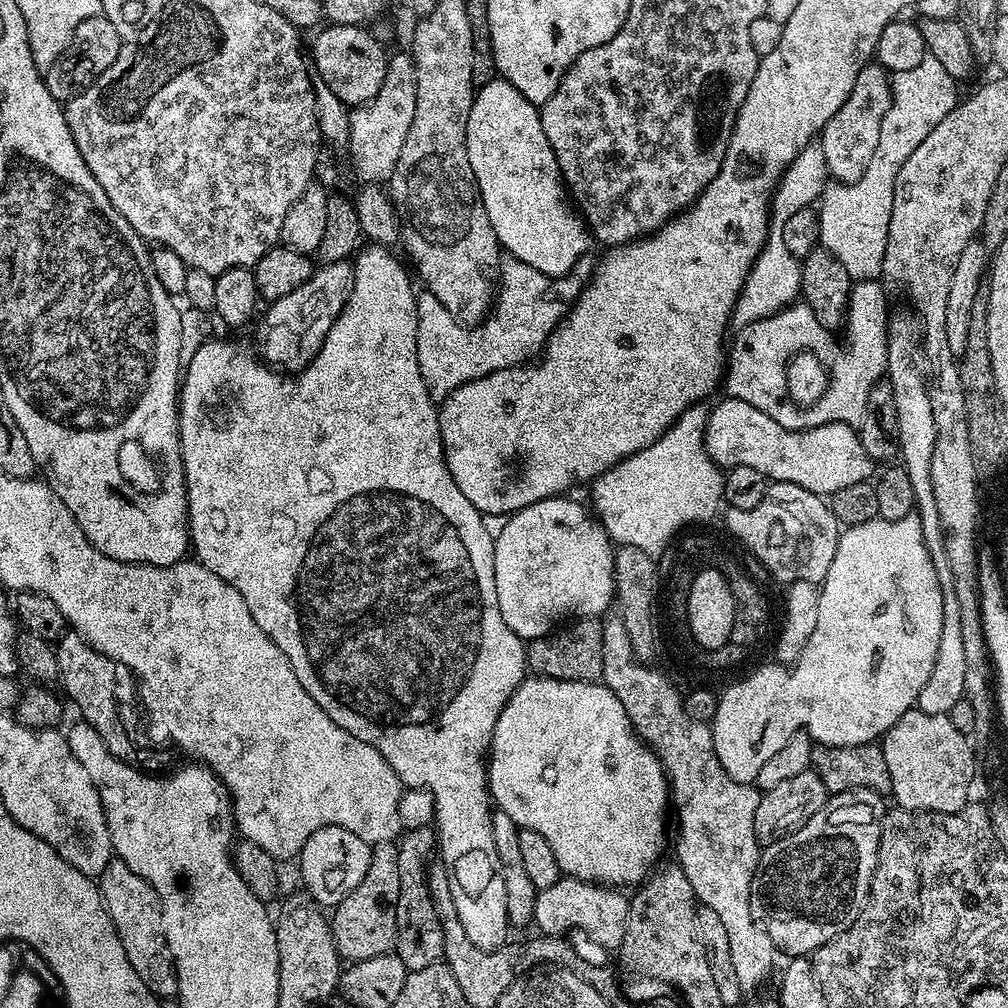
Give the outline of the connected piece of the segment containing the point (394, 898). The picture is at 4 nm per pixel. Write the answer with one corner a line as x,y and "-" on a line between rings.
387,840
381,844
372,845
372,857
370,866
366,866
366,878
342,898
340,904
335,905
331,913
330,923
332,925
332,937
336,943
336,951
340,953
345,961
355,962
366,958
378,958
389,955
396,947
396,911
398,910
398,894
400,883
398,882
398,850
393,841

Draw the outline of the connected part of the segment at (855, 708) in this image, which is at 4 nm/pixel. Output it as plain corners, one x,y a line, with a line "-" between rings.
909,514
900,520
877,518
862,526
845,527
840,534
834,562
830,562
830,570
821,587
821,596
818,598
818,624
814,627
809,641
806,642
801,656
794,661
791,667
779,662
764,664
761,668
753,667
749,678
742,687
731,687
728,696
718,699
717,712
710,721
710,727
712,729
712,749
718,762
722,762
722,770
726,770
726,774
730,774
730,778
734,778
734,782
752,784
758,778
758,770
762,770
762,765
773,754
778,754
778,750
782,750
782,746
786,746
788,739
798,730
807,732
813,742
826,748
858,746
859,744
871,744
879,741
884,733
890,730
890,726
894,726
894,722
898,722
898,718
902,718
902,714
911,712
916,708
918,694
922,690
922,686
926,686
926,678
930,678
930,670
934,666
934,658
938,654
938,638
942,634
945,595
946,592
940,586
940,579
936,573
932,556
924,544
919,516

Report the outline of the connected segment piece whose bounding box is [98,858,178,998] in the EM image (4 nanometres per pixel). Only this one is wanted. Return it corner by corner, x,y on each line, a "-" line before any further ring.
112,859
98,877
100,896
104,899
104,908
108,917
114,922
114,930
118,930
118,938
122,942
122,950
126,950
126,958
130,958
130,966
134,966
134,974
146,982
154,995
161,998
172,998
178,993
176,967
166,942
166,934
162,930
162,910
160,895
126,862

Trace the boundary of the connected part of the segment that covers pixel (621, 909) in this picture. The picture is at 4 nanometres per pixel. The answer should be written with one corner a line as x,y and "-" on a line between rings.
561,878
554,882
554,886
539,889
536,893
536,914
534,924
545,936
564,936
571,928
577,928
585,932
600,948
619,949
620,943
624,941
626,934
626,918
628,917
629,897
623,891
607,887
603,884
591,884
585,880
573,880

